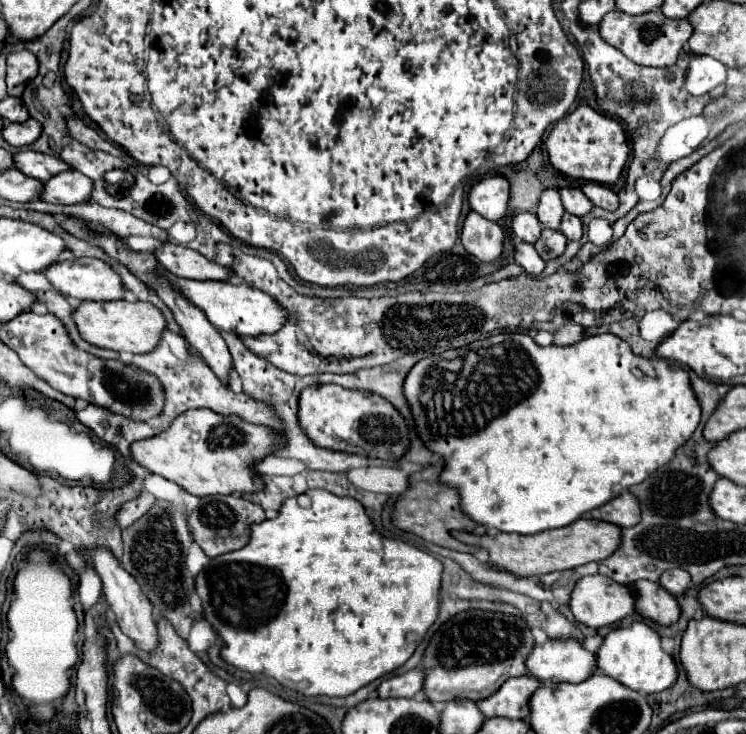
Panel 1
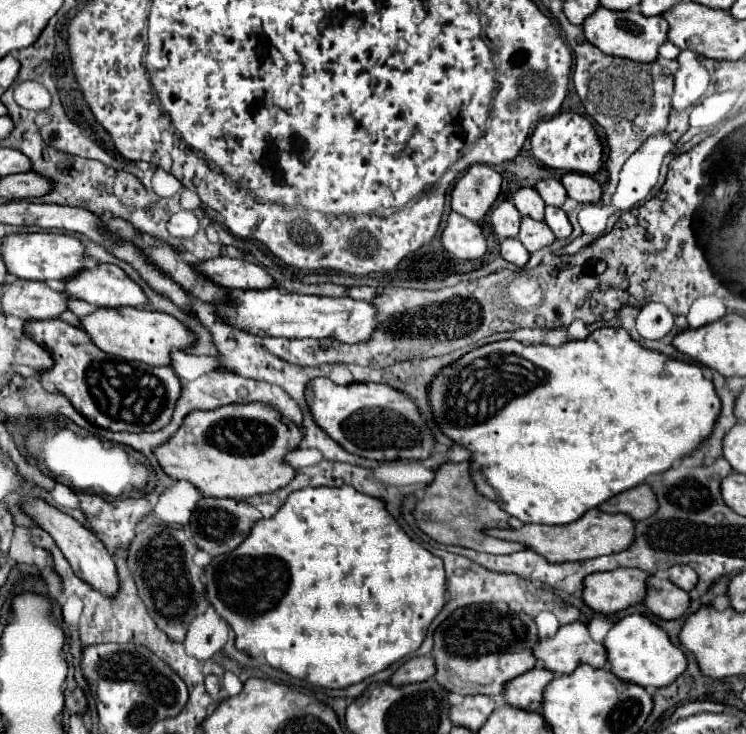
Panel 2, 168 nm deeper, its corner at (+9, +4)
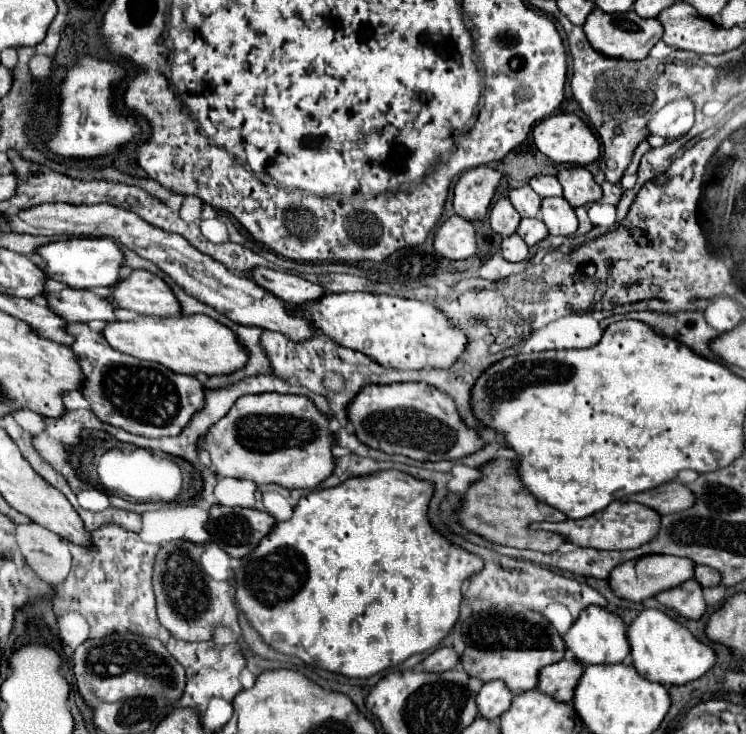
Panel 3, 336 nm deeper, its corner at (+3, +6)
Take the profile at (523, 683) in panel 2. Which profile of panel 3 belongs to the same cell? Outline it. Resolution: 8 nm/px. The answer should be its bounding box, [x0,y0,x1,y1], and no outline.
[536,656,582,702]

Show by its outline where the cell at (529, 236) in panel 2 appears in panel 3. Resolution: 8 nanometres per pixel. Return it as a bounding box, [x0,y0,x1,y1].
[518,218,548,246]

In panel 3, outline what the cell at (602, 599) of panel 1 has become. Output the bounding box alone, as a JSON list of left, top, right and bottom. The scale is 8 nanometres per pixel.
[608,554,694,602]

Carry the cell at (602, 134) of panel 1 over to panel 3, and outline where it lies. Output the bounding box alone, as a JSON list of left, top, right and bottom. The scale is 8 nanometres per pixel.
[534,114,600,166]

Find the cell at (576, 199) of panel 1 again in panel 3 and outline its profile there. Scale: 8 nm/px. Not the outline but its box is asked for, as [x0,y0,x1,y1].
[530,176,562,198]

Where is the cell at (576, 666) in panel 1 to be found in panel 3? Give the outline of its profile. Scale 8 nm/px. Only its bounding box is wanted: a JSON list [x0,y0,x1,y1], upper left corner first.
[562,606,630,666]

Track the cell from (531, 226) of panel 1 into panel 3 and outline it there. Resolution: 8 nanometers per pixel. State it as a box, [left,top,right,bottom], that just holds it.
[490,198,520,238]

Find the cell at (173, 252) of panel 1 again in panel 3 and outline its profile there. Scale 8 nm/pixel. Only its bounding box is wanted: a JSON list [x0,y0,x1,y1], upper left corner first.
[248,266,326,304]

